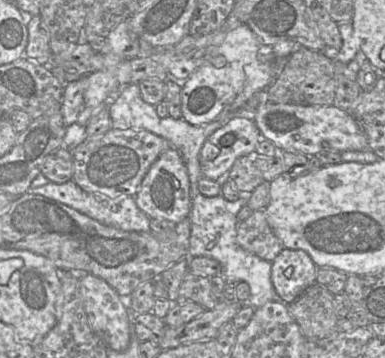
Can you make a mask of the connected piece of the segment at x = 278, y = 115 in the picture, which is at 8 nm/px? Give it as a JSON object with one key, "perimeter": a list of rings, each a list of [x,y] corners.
{"perimeter":[[[263,101],[253,112],[252,118],[262,139],[270,140],[283,151],[297,152],[311,157],[325,151],[345,152],[368,149],[367,138],[352,113],[335,105],[274,104]]]}

